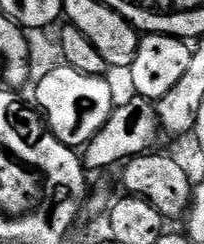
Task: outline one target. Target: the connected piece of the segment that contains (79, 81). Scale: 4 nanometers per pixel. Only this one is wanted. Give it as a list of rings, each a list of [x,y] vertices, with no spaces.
[[[58,64],[39,83],[35,86],[35,102],[34,105],[41,111],[47,129],[53,132],[53,136],[57,136],[57,140],[61,140],[61,144],[72,148],[86,147],[89,140],[93,140],[93,136],[97,136],[97,132],[101,132],[101,128],[105,128],[105,124],[109,120],[109,116],[117,105],[117,97],[111,91],[111,86],[107,83],[106,77],[98,78],[97,76],[89,76],[82,74],[73,69],[72,66],[66,64]]]

